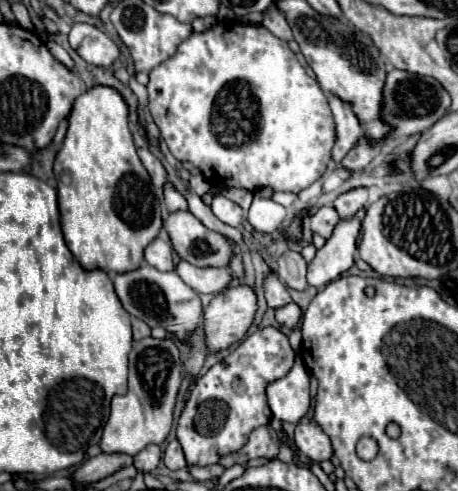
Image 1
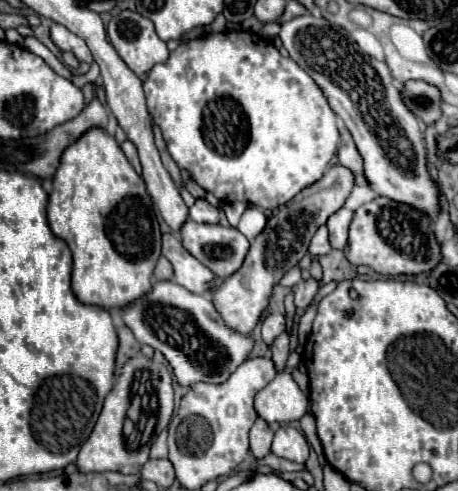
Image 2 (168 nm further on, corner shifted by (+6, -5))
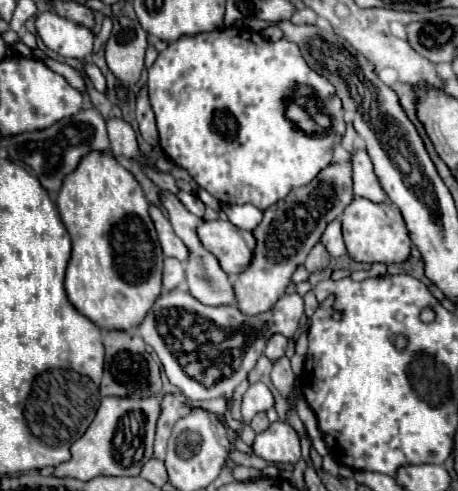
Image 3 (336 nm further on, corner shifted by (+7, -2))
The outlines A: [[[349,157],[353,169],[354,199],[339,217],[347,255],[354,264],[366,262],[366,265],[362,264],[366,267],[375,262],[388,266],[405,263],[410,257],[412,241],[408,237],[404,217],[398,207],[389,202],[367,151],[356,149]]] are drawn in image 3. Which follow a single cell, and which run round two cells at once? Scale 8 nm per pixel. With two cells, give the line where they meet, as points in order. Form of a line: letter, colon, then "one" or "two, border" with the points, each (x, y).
A: two, border (354, 197), (365, 197), (376, 203), (388, 201)

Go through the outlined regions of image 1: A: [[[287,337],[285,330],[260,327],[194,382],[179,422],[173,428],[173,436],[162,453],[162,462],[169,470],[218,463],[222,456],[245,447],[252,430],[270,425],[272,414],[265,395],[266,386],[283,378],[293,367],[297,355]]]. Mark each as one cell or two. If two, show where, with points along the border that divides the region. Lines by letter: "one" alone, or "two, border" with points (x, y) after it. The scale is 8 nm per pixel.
A: two, border (173, 436), (182, 449), (184, 460), (188, 465)

